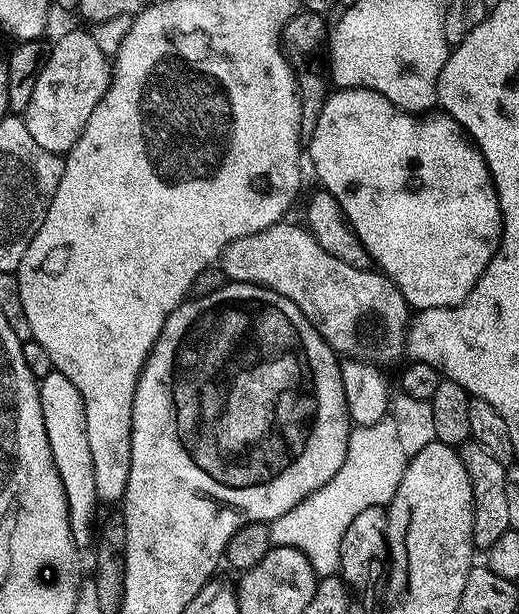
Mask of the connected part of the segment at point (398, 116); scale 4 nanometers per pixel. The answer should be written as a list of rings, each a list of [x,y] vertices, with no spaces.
[[[337,89],[326,96],[323,111],[319,111],[319,123],[315,123],[315,135],[307,143],[307,157],[313,160],[313,169],[317,172],[320,188],[327,190],[337,200],[345,220],[353,234],[361,241],[369,255],[369,260],[380,272],[384,273],[397,290],[405,296],[405,301],[414,310],[450,309],[453,305],[463,303],[467,295],[479,283],[487,263],[501,247],[501,208],[497,198],[497,188],[493,182],[491,171],[485,162],[485,156],[477,150],[477,146],[469,139],[468,133],[460,123],[444,111],[429,111],[424,115],[414,115],[399,111],[386,97],[370,89]]]

